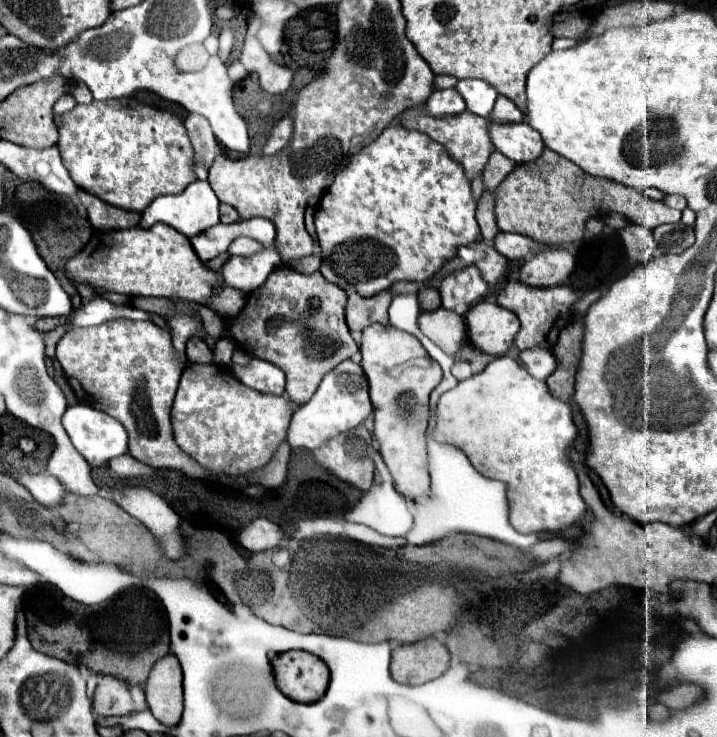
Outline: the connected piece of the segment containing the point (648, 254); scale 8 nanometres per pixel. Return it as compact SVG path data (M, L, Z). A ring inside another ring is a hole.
M631 223L629 227L621 229L621 239L625 243L627 255L639 263L647 263L653 257L653 251L657 249L657 243L653 239L653 231Z

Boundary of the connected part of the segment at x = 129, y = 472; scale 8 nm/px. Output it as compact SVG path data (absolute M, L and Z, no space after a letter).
M129 453L125 455L119 455L115 459L109 461L109 467L111 467L111 473L115 477L121 477L121 479L131 479L131 477L143 477L143 475L153 475L153 469L137 459L133 459Z

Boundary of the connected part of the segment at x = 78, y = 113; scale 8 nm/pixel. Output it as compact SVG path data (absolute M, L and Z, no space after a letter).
M133 97L109 99L109 101L93 99L87 105L75 105L75 109L61 115L57 147L61 153L63 165L67 167L71 179L75 179L79 189L125 211L141 213L149 207L153 199L161 195L177 195L197 179L195 167L193 167L195 153L181 117L169 111L151 107L147 103L141 103Z

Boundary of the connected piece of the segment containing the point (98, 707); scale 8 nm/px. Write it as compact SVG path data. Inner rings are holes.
M101 675L95 689L95 717L99 715L127 715L147 709L145 693L139 685L131 685L115 675Z

